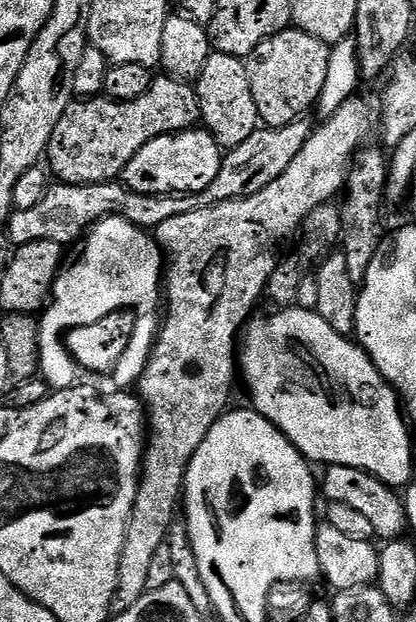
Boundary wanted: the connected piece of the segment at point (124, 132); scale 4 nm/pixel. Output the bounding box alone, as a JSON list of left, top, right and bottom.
[47,75,201,185]

